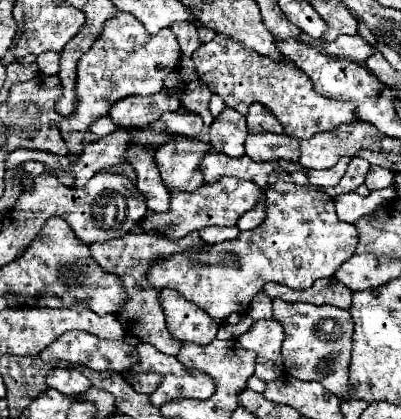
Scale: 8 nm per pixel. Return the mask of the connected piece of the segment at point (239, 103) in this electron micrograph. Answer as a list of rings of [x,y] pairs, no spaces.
[[[216,34],[210,42],[202,44],[192,56],[198,76],[212,94],[218,94],[228,108],[246,114],[252,102],[266,106],[278,122],[284,126],[284,134],[296,140],[312,138],[318,132],[330,132],[340,124],[352,124],[358,120],[356,106],[350,102],[326,100],[314,92],[308,76],[294,64],[282,64],[268,56],[262,56],[230,36]]]

